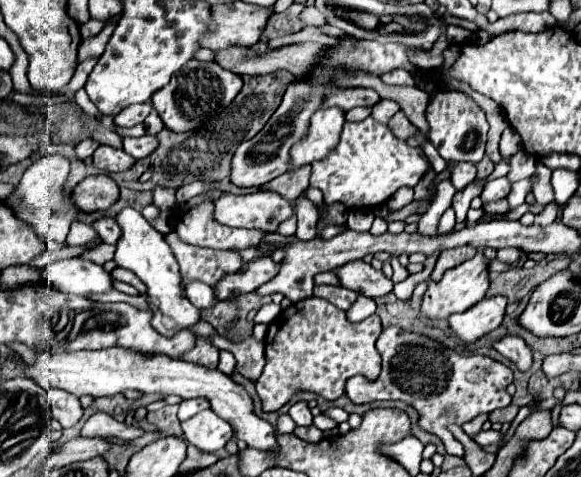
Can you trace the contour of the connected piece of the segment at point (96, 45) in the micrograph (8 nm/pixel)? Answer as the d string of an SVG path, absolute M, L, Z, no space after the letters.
M116 21L112 23L106 23L106 27L96 35L96 37L90 37L90 39L84 39L78 47L78 59L84 61L88 57L100 57L104 53L104 47L108 43L108 39L112 37L112 31L116 27Z

